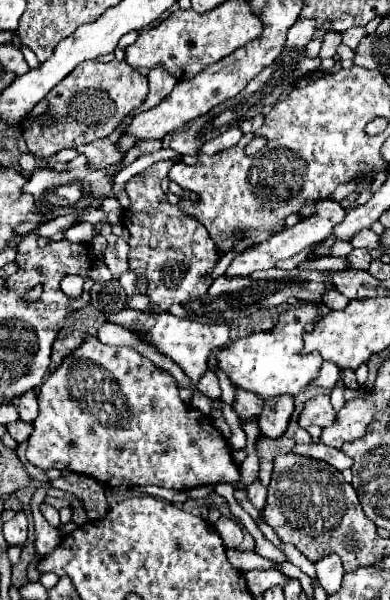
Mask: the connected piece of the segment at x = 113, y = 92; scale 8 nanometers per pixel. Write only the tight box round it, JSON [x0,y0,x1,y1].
[23,60,149,158]

